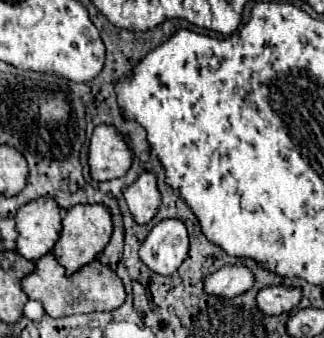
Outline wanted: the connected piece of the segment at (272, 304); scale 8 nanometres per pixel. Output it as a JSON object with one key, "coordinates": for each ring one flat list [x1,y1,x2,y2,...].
{"coordinates":[[270,286,256,294,256,306,260,306,266,316,278,316,282,312,290,312,300,302,300,296,298,288]]}

